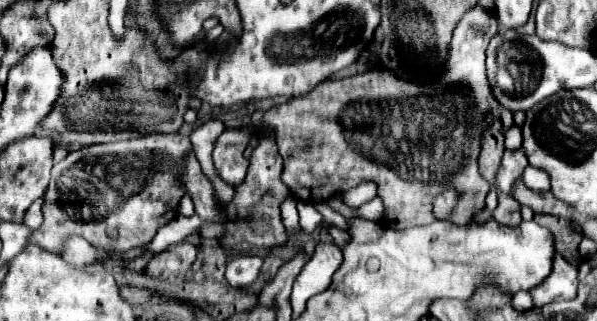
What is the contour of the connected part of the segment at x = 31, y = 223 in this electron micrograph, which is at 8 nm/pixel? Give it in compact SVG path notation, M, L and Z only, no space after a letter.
M39 198L39 200L35 200L33 202L33 206L27 210L27 214L25 214L25 220L23 220L23 224L27 226L27 228L31 228L31 230L35 230L35 228L39 228L41 226L41 206L43 206L43 198Z

